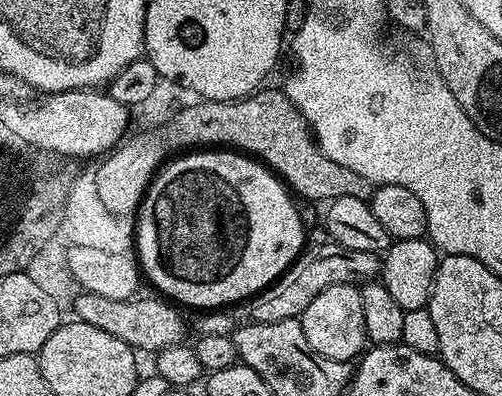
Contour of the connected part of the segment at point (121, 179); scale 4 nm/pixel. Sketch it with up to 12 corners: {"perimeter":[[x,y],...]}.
{"perimeter":[[285,91],[194,102],[101,159],[93,195],[137,213],[168,152],[217,146],[265,164],[295,197],[369,201]]}

